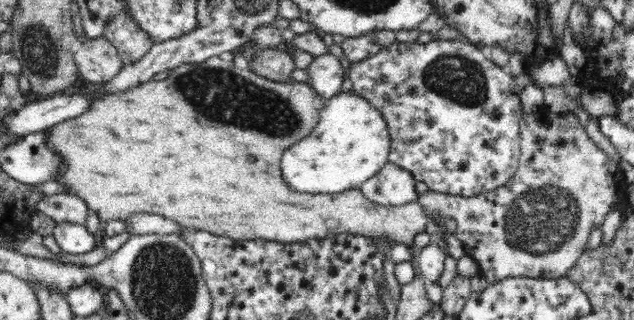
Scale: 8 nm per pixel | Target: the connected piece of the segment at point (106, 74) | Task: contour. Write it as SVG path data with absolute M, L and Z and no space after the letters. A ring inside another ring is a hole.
M104 36L96 39L81 38L73 56L78 74L92 83L108 83L124 66L121 54Z

